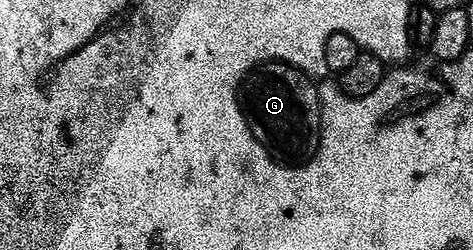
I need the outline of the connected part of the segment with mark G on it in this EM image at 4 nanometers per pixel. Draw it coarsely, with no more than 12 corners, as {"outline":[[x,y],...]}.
{"outline":[[250,69],[239,96],[257,142],[297,163],[321,145],[321,95],[304,69]]}

